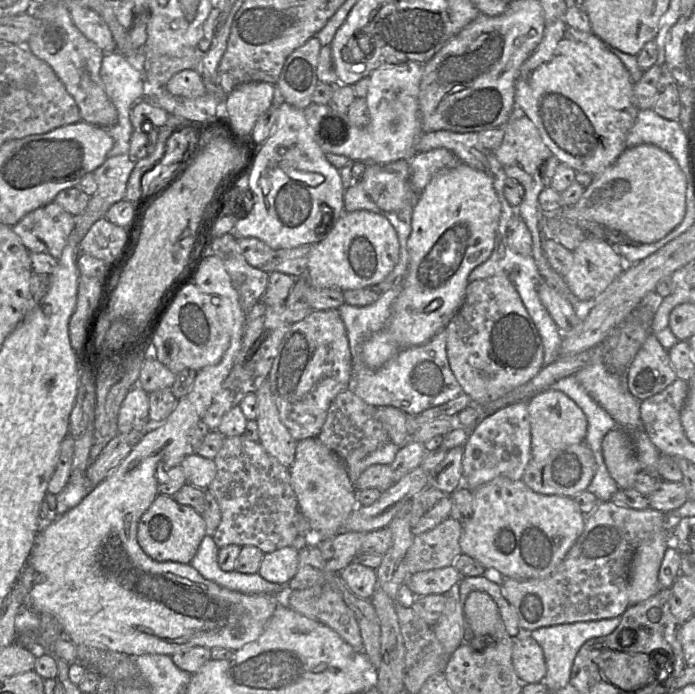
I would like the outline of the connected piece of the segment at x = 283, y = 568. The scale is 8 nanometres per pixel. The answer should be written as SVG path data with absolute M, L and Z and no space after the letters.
M287 546L264 554L258 573L272 583L289 583L298 570L298 552L293 546Z

